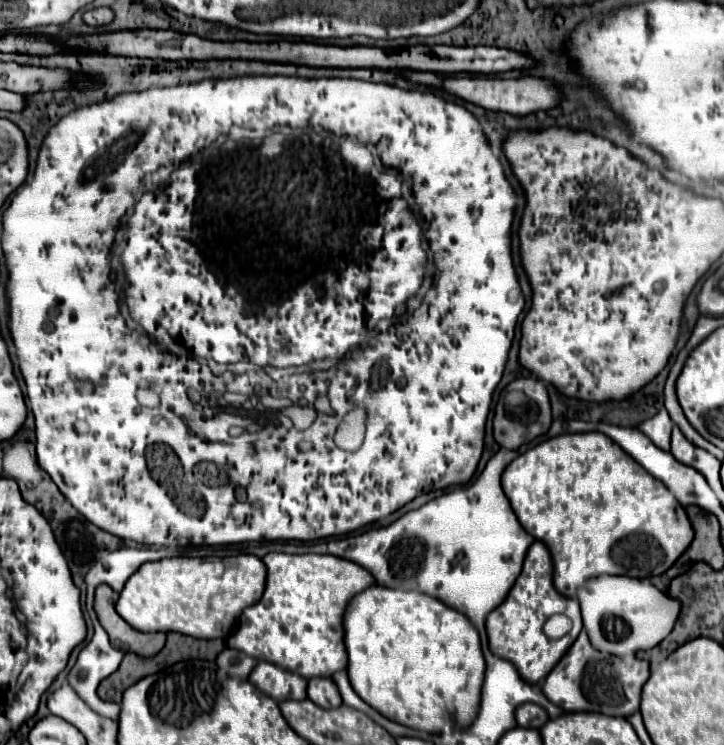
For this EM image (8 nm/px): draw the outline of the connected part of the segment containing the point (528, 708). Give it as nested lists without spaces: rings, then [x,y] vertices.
[[[522,704],[516,710],[516,720],[522,728],[542,728],[542,724],[548,722],[548,714],[538,704]]]

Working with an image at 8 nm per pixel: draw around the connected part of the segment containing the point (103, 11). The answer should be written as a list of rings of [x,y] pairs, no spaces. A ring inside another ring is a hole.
[[[94,8],[84,14],[84,22],[88,26],[104,26],[114,20],[114,12],[110,8]]]

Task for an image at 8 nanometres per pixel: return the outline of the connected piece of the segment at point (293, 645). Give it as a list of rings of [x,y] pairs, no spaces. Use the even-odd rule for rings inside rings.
[[[278,554],[262,558],[268,568],[266,592],[262,600],[246,608],[238,630],[226,640],[234,650],[242,650],[256,660],[278,664],[306,680],[314,676],[330,678],[348,664],[344,646],[344,612],[348,602],[362,590],[376,584],[374,576],[344,558],[330,554]]]

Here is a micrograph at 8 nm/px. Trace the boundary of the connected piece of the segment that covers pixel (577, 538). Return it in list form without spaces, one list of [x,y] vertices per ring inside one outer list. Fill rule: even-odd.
[[[600,432],[560,434],[540,442],[508,464],[502,474],[502,488],[522,528],[548,546],[554,560],[554,586],[566,598],[576,598],[576,590],[594,576],[660,576],[678,560],[694,538],[686,510],[674,494]]]

